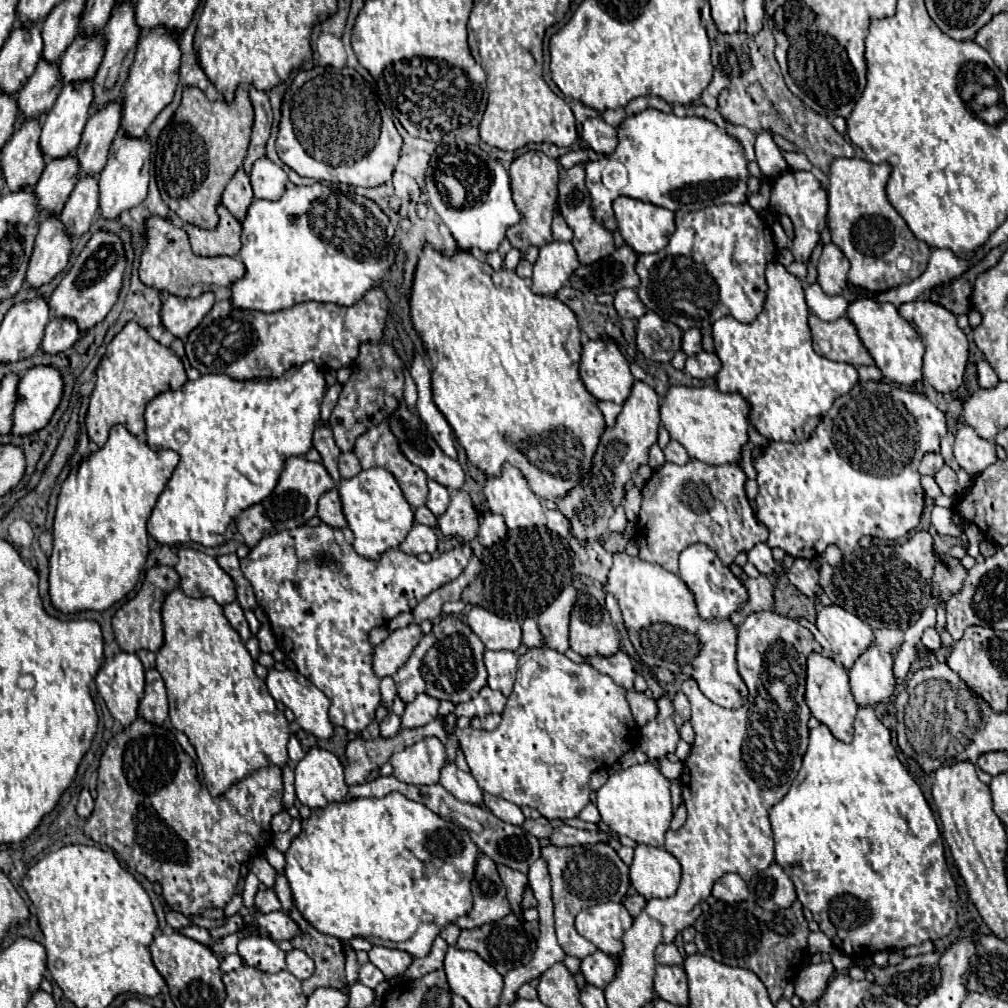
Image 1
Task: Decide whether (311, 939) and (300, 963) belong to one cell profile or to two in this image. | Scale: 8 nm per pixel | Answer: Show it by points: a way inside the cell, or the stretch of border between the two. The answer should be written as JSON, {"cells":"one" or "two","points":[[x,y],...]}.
{"cells":"two","points":[[294,948],[305,952],[315,964],[312,976],[308,980],[301,981]]}

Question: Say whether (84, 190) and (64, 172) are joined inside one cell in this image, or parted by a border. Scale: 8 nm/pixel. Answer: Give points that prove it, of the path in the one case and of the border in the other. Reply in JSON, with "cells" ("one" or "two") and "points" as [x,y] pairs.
{"cells":"two","points":[[59,216],[72,190],[74,190],[74,186],[82,177]]}

